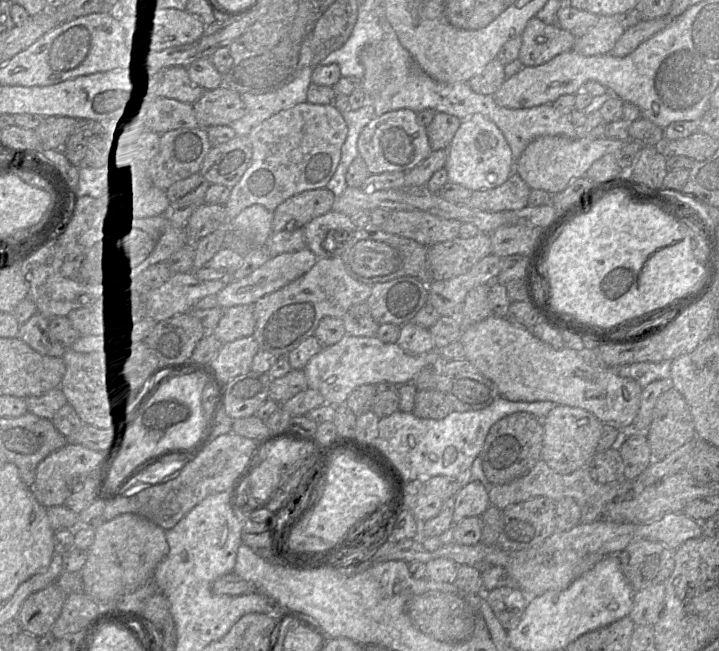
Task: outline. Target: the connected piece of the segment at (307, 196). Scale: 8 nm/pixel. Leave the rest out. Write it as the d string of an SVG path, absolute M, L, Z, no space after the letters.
M327 188L295 194L273 211L272 232L295 231L332 209L335 195Z

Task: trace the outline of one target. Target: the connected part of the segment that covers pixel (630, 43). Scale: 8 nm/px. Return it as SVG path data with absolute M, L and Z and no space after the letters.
M668 17L641 20L625 30L610 53L616 57L625 57L631 54L642 42L662 31L669 23L670 18Z

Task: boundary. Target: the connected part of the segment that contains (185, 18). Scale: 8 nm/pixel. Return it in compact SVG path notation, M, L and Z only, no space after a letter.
M164 8L151 13L137 37L136 49L156 55L197 42L205 25L187 11Z

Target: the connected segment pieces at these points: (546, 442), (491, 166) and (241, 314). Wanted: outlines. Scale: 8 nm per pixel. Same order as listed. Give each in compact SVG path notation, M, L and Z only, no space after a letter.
M561 404L553 408L542 423L544 435L541 459L552 470L563 475L586 468L597 452L604 423L585 409Z
M477 113L461 120L448 146L444 168L449 182L459 184L474 192L502 185L514 172L514 160L511 148L501 130L491 120Z
M238 305L224 309L223 316L211 332L222 343L253 334L255 318L252 305Z

